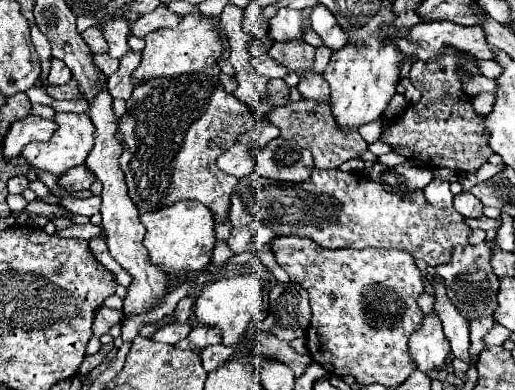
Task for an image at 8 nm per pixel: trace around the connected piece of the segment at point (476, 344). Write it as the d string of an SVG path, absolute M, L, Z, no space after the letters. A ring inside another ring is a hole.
M488 316L488 318L480 318L480 320L474 320L471 322L470 330L470 342L472 354L474 354L474 360L478 360L478 352L484 349L482 338L493 328L494 318Z

